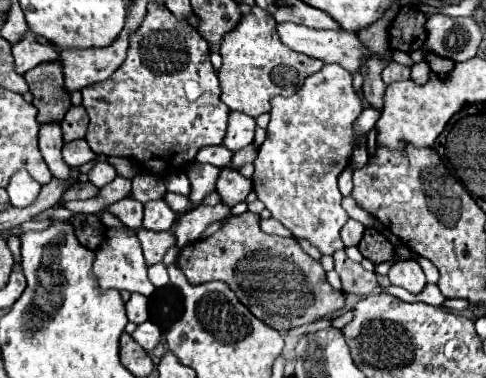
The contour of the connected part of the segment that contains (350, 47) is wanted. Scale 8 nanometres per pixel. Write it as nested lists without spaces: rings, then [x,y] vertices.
[[[278,23],[276,33],[280,41],[296,53],[320,59],[324,63],[338,63],[350,73],[356,73],[358,67],[370,51],[366,51],[354,33],[346,31],[318,31],[300,27],[296,23]]]

